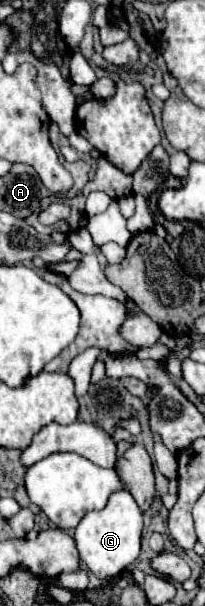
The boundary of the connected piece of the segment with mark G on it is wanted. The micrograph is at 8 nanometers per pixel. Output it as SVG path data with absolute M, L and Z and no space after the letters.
M127 489L111 493L107 505L99 511L89 511L75 529L73 539L79 549L81 563L85 563L87 569L95 573L99 579L115 577L125 567L137 561L141 529L143 529L143 515L131 493Z

